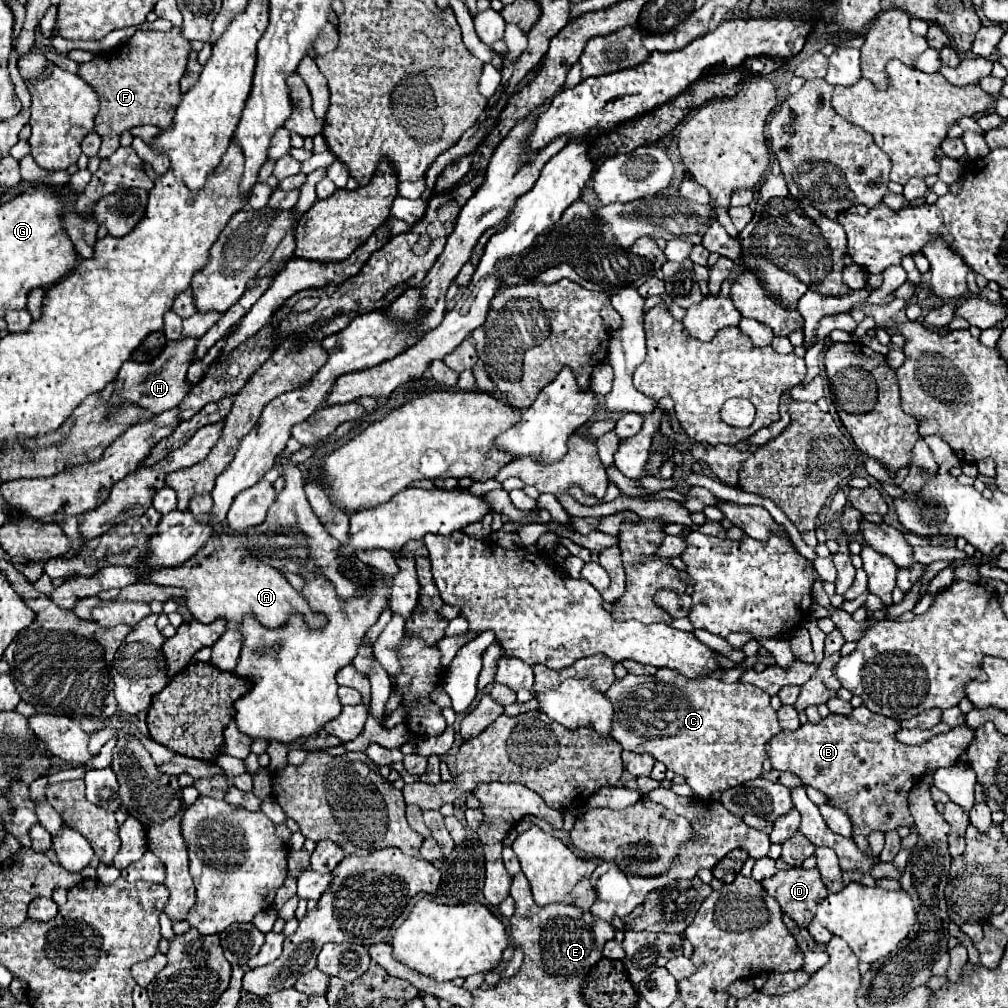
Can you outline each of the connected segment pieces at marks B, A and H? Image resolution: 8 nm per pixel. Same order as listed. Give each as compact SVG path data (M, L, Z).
M861 705L861 707L853 709L853 713L849 717L831 713L825 719L821 719L819 723L807 721L797 731L781 731L767 743L765 749L767 749L773 769L791 771L791 773L799 775L805 785L823 791L829 797L831 805L841 807L853 823L853 841L857 843L857 847L861 851L867 851L867 847L869 847L867 835L871 831L877 829L877 831L885 833L889 829L897 829L899 825L913 825L913 817L907 807L909 789L919 783L919 779L927 767L939 769L939 767L955 765L959 755L967 751L967 747L971 745L971 741L975 737L973 729L969 729L967 725L961 725L947 733L939 733L939 735L931 737L923 745L911 747L911 745L903 745L895 739L897 729L899 729L899 723L895 719L875 715L865 705Z
M225 533L221 541L207 541L203 549L199 549L187 565L173 567L171 569L154 569L145 571L143 581L156 585L177 585L183 587L187 607L193 613L193 617L201 623L213 623L215 619L227 619L227 623L241 625L241 621L249 615L253 615L263 627L267 629L279 629L289 623L293 615L301 615L309 629L323 629L327 625L327 617L323 613L315 613L309 609L309 603L305 597L301 597L289 581L269 565L255 561L247 547L245 547L245 535L239 533Z
M197 337L169 341L165 351L151 363L137 363L131 359L125 361L117 375L117 387L115 387L115 393L111 395L111 401L115 401L115 405L117 405L121 401L117 397L123 397L123 401L125 399L133 401L153 413L161 413L165 409L177 407L181 403L181 399L185 397L185 393L189 393L189 389L193 387L187 381L187 369L193 363L193 353L197 351L197 341L199 341Z

